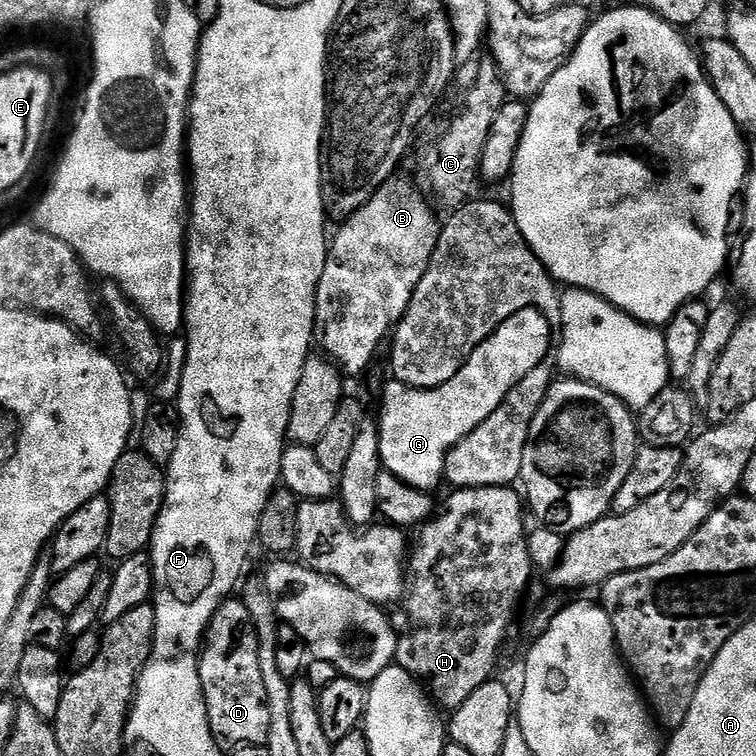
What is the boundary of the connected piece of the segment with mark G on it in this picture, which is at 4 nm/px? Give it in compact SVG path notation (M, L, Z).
M537 308L518 310L518 314L510 314L506 322L502 322L481 344L466 358L462 370L437 388L412 388L403 384L401 380L389 379L384 393L380 396L380 416L378 427L380 429L380 463L383 471L394 474L402 482L415 488L436 490L444 480L444 463L448 451L456 444L461 444L465 438L473 435L477 430L483 429L486 421L493 419L499 408L505 407L504 399L526 374L536 372L540 363L547 358L554 348L554 333L546 314Z

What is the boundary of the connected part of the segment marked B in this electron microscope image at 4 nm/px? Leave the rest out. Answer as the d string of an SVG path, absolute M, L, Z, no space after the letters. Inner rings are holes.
M393 178L389 180L387 184L382 185L382 187L380 187L349 220L343 221L343 223L337 227L340 229L337 230L336 237L334 235L331 237L328 245L326 266L322 270L322 278L316 287L316 321L314 322L314 330L312 331L315 347L319 349L327 359L331 360L332 363L340 369L341 373L348 378L351 378L351 376L362 375L363 372L371 366L372 359L376 356L376 351L378 351L383 344L385 347L390 333L395 329L396 325L400 323L400 319L406 314L406 310L412 301L414 290L418 290L418 282L422 282L422 274L426 274L426 270L430 266L430 258L438 246L438 238L440 237L442 224L439 219L436 221L437 209L433 207L429 197L425 195L423 191L420 193L414 185L407 184L406 181L400 179L401 178Z

